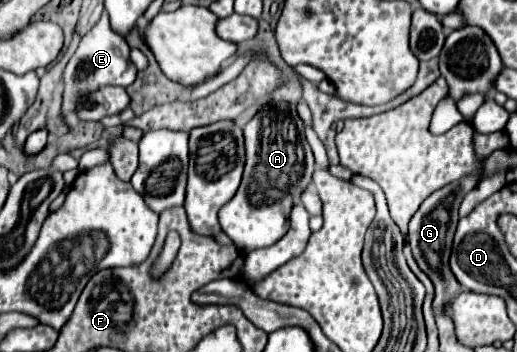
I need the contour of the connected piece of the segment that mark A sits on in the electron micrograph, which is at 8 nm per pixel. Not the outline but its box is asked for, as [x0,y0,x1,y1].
[219,102,315,250]

